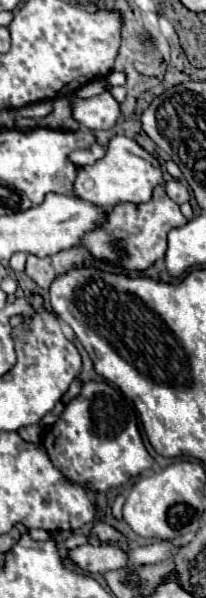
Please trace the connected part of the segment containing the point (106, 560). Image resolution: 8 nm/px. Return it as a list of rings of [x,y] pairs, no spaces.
[[[83,544],[67,552],[67,558],[79,566],[83,572],[107,572],[115,568],[127,566],[125,550],[119,548],[117,544]]]

